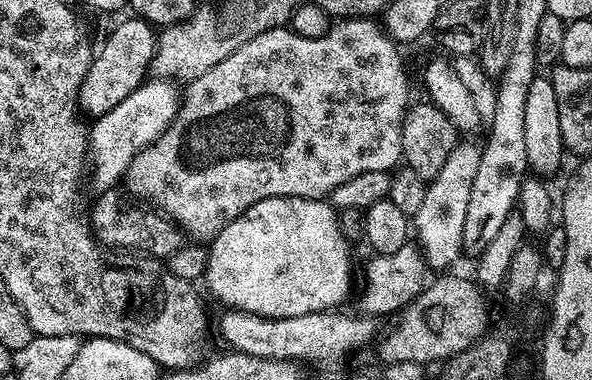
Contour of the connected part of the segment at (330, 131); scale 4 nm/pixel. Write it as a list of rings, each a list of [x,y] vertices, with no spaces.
[[[343,18],[335,21],[324,36],[316,40],[308,40],[304,36],[296,36],[289,28],[279,28],[260,32],[247,37],[241,46],[220,64],[208,68],[208,72],[193,79],[190,86],[180,98],[178,115],[170,123],[161,136],[151,146],[145,146],[134,157],[132,164],[124,175],[125,185],[129,191],[138,194],[155,194],[162,201],[161,209],[173,218],[191,239],[206,244],[218,235],[231,222],[236,220],[245,210],[252,208],[260,200],[269,198],[317,198],[325,199],[344,180],[352,180],[352,176],[360,176],[360,172],[393,171],[403,161],[402,157],[402,122],[411,105],[410,82],[406,79],[406,66],[402,63],[399,43],[386,32],[381,25],[377,26],[374,18]]]

